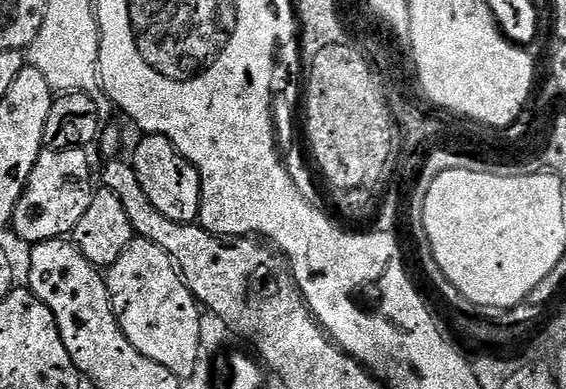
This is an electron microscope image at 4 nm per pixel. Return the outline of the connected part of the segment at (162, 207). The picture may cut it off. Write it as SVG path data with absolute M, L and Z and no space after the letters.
M148 134L139 139L132 161L136 176L140 176L140 188L144 188L144 196L148 196L153 206L168 216L168 220L183 224L197 223L202 203L202 178L198 170L176 149L172 140L159 134Z

